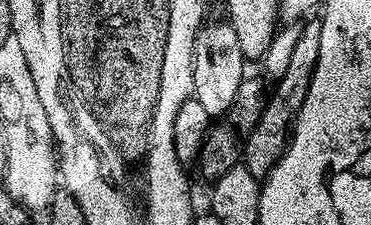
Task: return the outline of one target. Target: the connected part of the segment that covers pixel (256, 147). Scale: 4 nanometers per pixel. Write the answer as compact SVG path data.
M310 17L302 23L300 37L292 48L292 57L284 77L280 77L274 84L274 92L269 92L263 102L260 121L248 133L246 142L242 144L242 163L260 181L270 174L270 170L280 161L286 152L286 145L290 141L290 133L294 125L294 118L300 113L300 105L304 105L304 97L308 97L308 85L312 85L312 73L316 69L316 61L320 57L320 29L321 18Z

